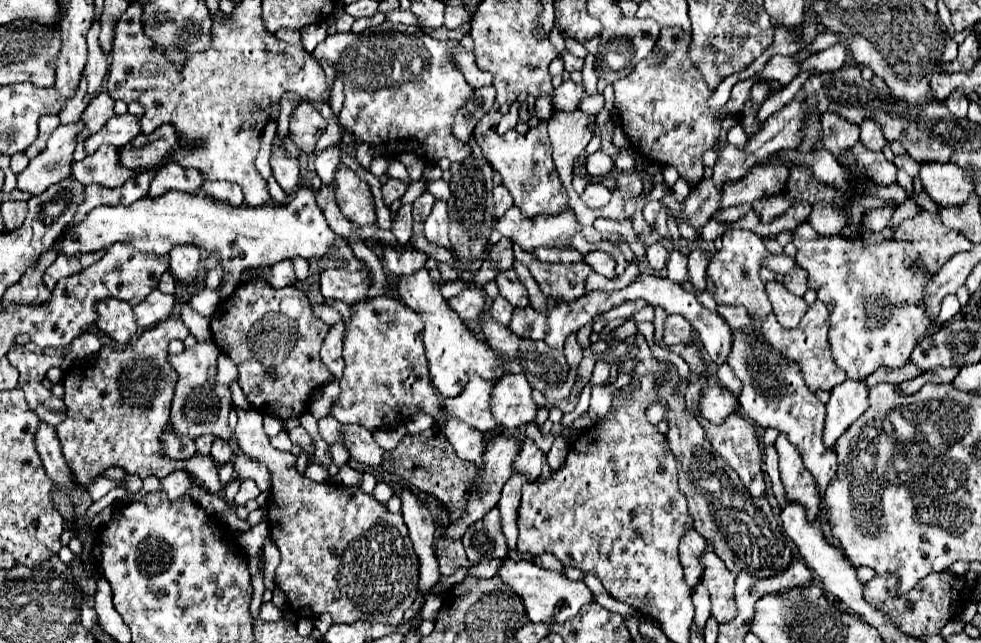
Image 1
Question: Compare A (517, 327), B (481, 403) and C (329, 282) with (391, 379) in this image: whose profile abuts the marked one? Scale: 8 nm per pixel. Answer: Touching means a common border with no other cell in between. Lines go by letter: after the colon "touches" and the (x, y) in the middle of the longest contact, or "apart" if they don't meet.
A: apart
B: touches (440, 409)
C: touches (358, 301)

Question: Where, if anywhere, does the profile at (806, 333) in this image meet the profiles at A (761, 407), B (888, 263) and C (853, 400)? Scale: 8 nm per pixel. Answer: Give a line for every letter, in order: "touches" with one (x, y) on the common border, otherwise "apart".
A: touches (790, 362)
B: touches (829, 340)
C: touches (837, 385)

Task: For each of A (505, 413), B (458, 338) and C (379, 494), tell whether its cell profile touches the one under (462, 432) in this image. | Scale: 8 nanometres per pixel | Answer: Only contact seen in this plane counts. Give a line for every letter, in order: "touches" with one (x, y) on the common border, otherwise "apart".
A: apart
B: apart
C: apart

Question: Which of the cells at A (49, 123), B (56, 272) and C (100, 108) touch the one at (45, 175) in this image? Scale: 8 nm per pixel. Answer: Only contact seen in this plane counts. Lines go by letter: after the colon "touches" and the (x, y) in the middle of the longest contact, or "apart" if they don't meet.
A: touches (47, 140)
B: apart
C: touches (83, 130)

